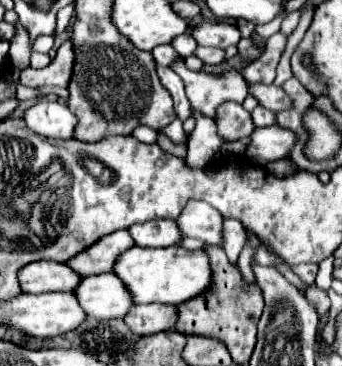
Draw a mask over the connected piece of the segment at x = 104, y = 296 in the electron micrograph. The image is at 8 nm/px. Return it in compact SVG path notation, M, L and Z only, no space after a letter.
M114 273L90 275L72 293L86 315L94 319L122 319L132 305L124 283Z

